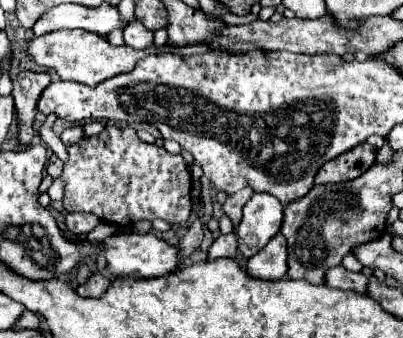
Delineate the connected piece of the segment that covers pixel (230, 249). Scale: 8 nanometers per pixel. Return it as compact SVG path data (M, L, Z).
M218 235L214 243L208 247L208 259L220 257L236 257L236 235Z

